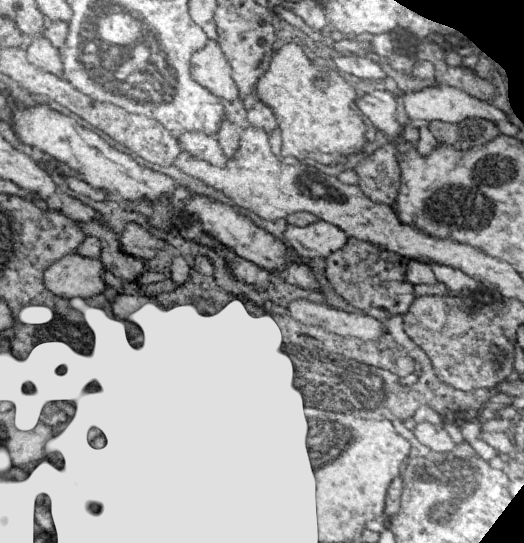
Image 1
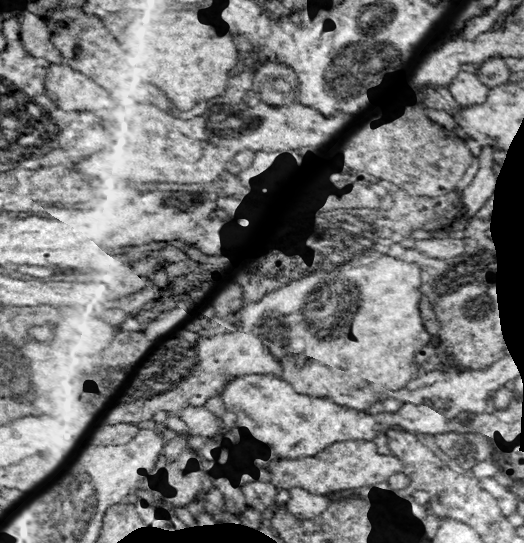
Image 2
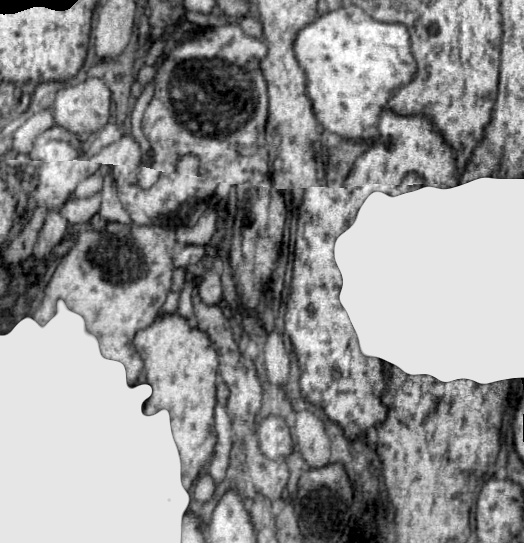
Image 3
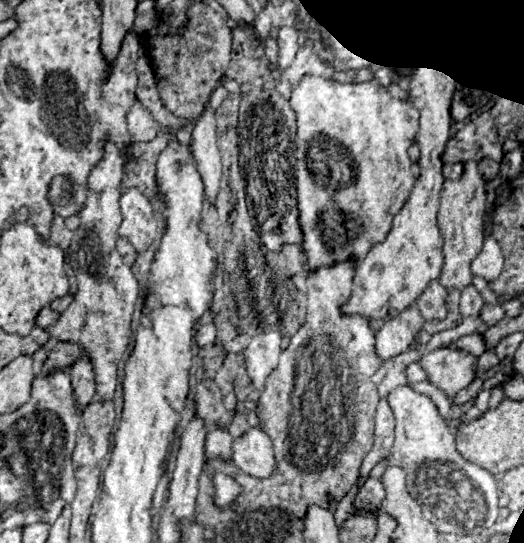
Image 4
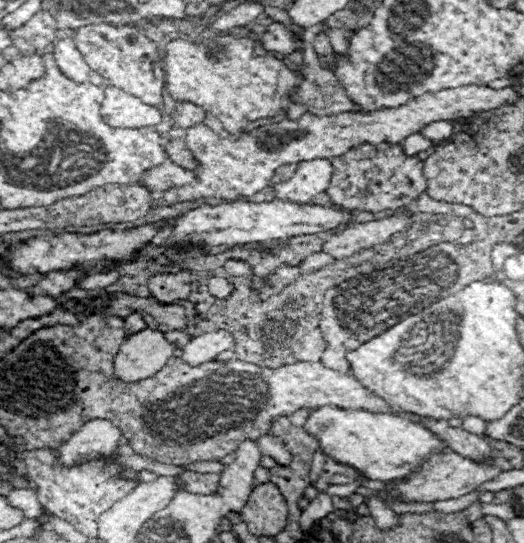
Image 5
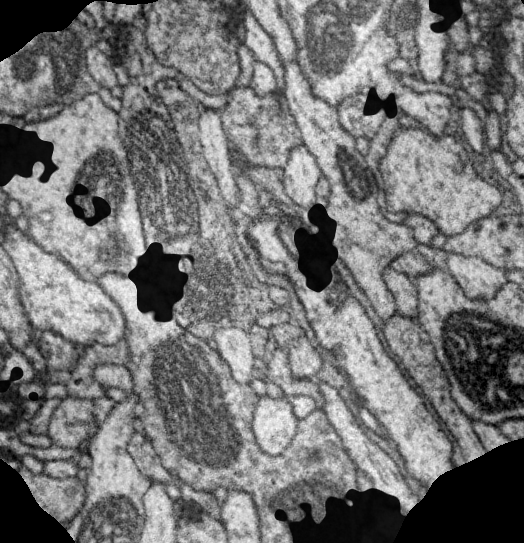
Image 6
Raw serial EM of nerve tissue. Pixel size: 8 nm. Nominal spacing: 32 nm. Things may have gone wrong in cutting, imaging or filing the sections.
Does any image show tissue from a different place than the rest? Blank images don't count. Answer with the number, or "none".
3

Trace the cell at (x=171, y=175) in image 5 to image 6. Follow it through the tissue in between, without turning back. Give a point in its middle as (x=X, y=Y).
(x=402, y=289)

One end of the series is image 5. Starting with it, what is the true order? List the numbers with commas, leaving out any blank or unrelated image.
5, 1, 6, 2, 4

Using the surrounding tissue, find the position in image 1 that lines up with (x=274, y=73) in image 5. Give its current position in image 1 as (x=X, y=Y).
(x=355, y=133)

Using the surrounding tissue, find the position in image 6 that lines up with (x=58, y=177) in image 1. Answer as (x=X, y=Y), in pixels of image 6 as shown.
(x=374, y=434)

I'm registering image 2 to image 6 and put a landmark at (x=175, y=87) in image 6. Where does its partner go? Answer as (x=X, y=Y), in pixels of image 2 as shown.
(x=375, y=191)

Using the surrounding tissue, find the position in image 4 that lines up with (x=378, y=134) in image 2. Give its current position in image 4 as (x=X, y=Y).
(x=169, y=80)

